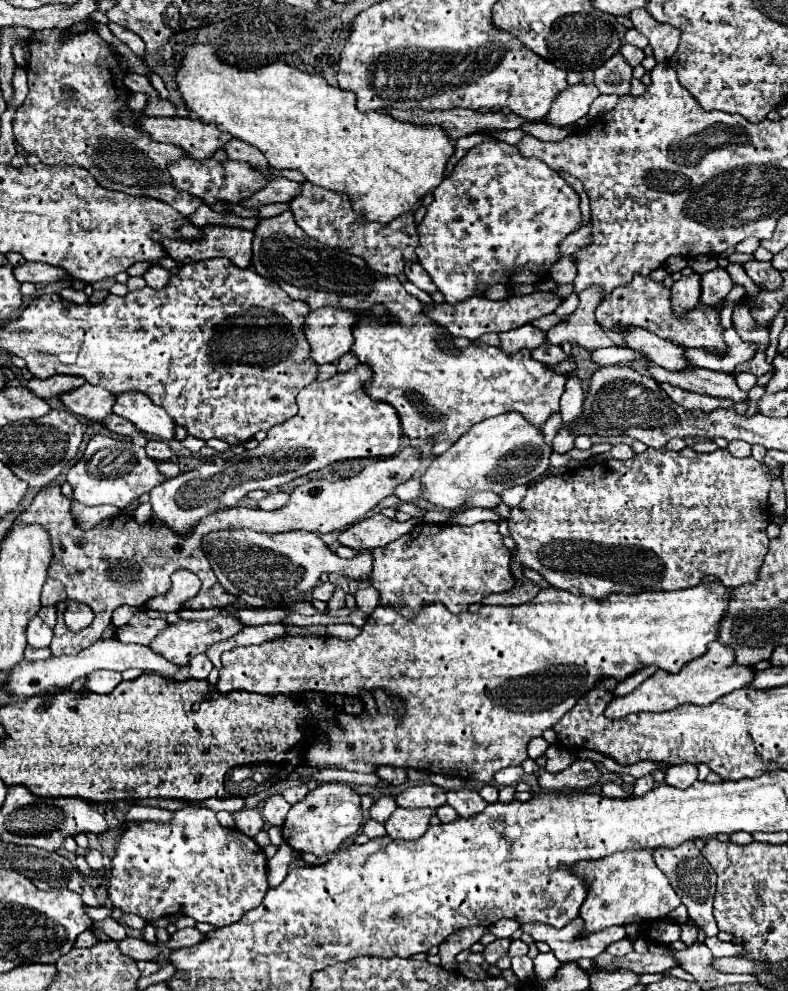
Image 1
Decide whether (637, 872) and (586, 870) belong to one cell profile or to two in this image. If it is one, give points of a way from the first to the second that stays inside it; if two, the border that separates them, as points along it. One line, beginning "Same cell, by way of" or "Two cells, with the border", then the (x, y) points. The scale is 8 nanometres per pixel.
Same cell, by way of (613, 884), (599, 874)

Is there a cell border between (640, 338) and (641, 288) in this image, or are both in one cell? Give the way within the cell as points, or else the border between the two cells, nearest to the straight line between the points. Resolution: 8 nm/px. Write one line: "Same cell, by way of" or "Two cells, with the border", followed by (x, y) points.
Two cells, with the border (617, 332), (620, 327), (647, 329), (658, 337), (671, 341), (673, 344), (677, 343), (685, 348)

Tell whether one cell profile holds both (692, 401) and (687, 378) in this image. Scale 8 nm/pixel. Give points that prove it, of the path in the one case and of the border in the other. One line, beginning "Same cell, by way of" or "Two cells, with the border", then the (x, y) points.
Two cells, with the border (660, 384), (668, 382), (670, 385), (675, 385), (688, 391), (732, 400), (735, 404)

